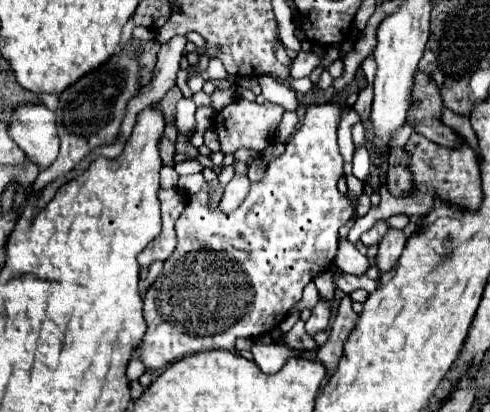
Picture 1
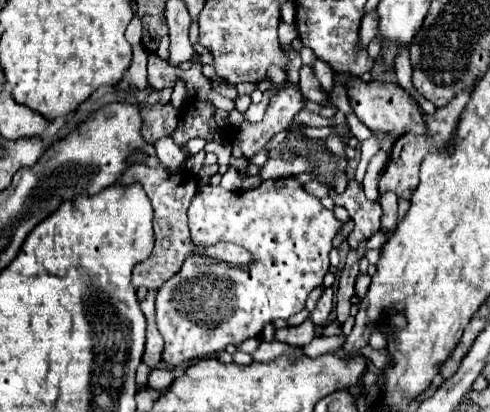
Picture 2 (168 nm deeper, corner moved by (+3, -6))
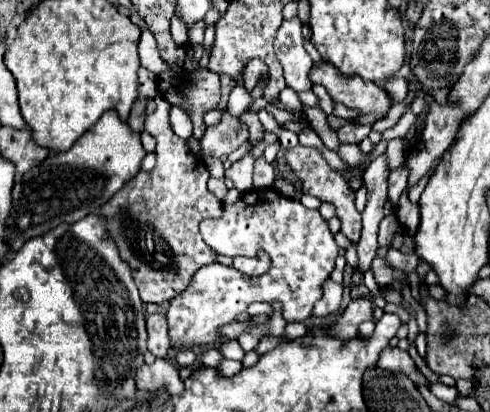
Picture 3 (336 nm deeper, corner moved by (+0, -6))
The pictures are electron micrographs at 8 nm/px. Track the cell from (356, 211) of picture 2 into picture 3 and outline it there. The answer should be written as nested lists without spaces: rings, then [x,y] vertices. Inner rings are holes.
[[[295,146],[291,150],[287,150],[285,154],[289,166],[293,168],[293,172],[297,174],[297,178],[303,182],[303,192],[317,196],[321,202],[331,202],[337,208],[337,216],[341,218],[341,232],[353,242],[359,242],[359,234],[361,234],[361,214],[355,208],[355,192],[351,190],[351,186],[323,160],[321,152],[317,148],[305,148],[305,146]]]

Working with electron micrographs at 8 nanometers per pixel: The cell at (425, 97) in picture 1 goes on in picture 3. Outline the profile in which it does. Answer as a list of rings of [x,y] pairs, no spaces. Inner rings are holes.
[[[329,62],[313,66],[311,82],[325,86],[333,102],[341,102],[359,114],[375,112],[387,116],[387,112],[391,110],[391,96],[387,94],[387,90],[363,78],[347,78],[339,74],[339,70],[335,70],[335,66],[331,66]]]

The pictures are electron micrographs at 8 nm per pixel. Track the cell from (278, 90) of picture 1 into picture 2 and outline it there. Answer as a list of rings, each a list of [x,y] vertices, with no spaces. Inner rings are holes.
[[[294,178],[264,180],[260,186],[250,190],[228,192],[220,186],[204,185],[198,188],[192,206],[188,208],[188,222],[194,244],[218,244],[234,242],[252,252],[254,264],[230,266],[226,262],[210,260],[206,256],[188,256],[182,270],[172,276],[156,294],[156,324],[164,338],[162,362],[178,366],[196,358],[212,358],[220,354],[228,344],[240,346],[246,338],[256,338],[264,324],[276,318],[290,318],[298,314],[308,294],[322,286],[322,280],[330,268],[328,254],[332,240],[340,230],[332,210],[326,210],[318,198],[304,192],[302,184]]]

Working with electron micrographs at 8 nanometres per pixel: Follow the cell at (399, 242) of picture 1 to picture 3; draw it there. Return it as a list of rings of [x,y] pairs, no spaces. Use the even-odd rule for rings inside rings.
[[[401,164],[397,170],[393,170],[393,172],[389,174],[387,200],[395,206],[397,200],[399,200],[399,196],[405,192],[405,188],[407,188],[407,170],[403,170],[403,164]]]

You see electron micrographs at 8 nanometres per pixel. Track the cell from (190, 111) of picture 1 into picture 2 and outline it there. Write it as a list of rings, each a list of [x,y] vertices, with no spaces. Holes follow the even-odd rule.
[[[178,80],[174,86],[174,94],[172,94],[172,106],[182,108],[182,104],[188,100],[188,90],[184,86],[184,80]]]

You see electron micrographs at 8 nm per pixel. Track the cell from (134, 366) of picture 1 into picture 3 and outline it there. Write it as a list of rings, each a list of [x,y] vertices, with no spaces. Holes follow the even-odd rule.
[[[159,313],[150,314],[146,317],[146,329],[148,334],[147,349],[155,358],[165,358],[171,342],[167,338],[167,322],[165,316]],[[153,318],[157,322],[153,322]]]

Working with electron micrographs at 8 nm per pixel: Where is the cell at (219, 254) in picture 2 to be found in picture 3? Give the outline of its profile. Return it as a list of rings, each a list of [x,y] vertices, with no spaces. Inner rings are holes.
[[[157,94],[155,96],[155,112],[145,118],[145,130],[157,140],[157,166],[151,172],[137,172],[113,198],[101,208],[101,214],[107,218],[107,230],[109,236],[117,242],[121,258],[131,266],[133,280],[139,288],[141,300],[147,302],[169,302],[175,298],[175,294],[181,294],[187,282],[191,282],[191,276],[195,270],[199,270],[205,264],[211,264],[217,260],[217,252],[209,248],[201,234],[199,234],[199,222],[201,218],[219,216],[221,200],[217,204],[217,198],[207,190],[207,178],[209,172],[205,164],[189,154],[189,148],[185,146],[185,140],[181,140],[169,126],[169,108],[171,104]]]

